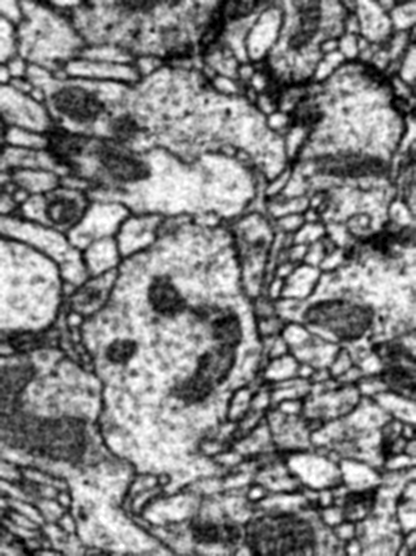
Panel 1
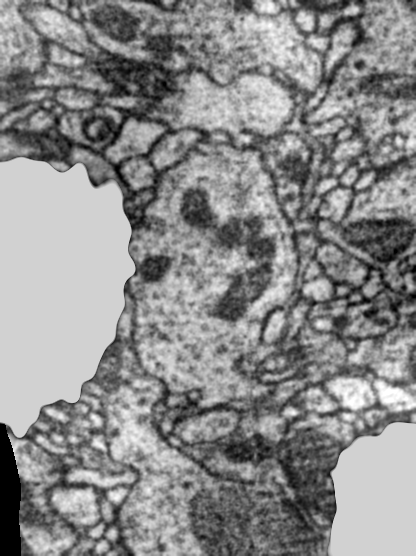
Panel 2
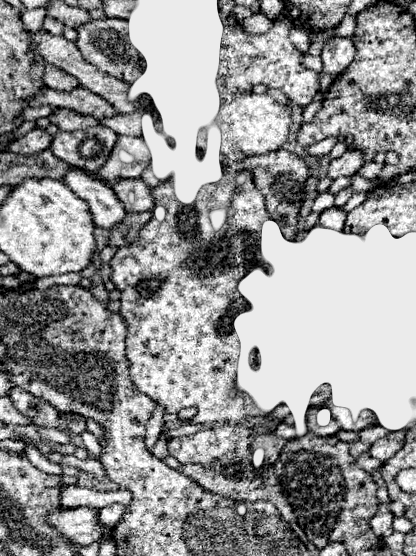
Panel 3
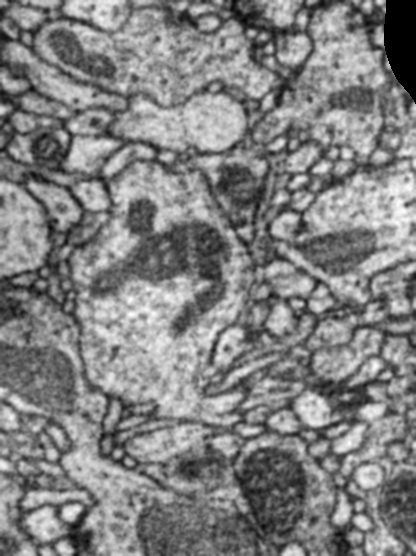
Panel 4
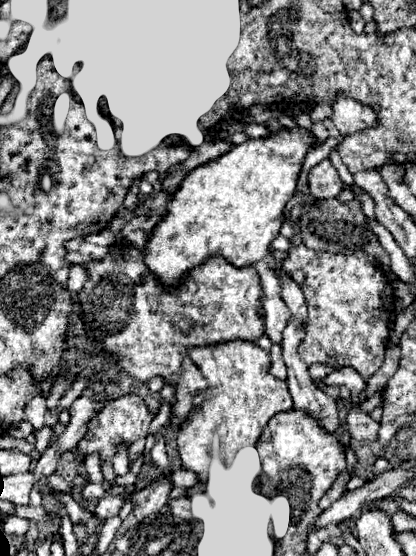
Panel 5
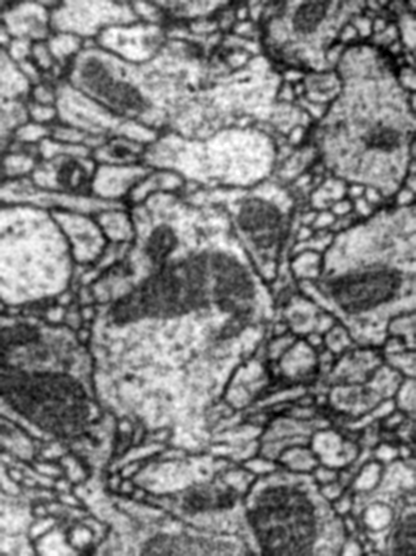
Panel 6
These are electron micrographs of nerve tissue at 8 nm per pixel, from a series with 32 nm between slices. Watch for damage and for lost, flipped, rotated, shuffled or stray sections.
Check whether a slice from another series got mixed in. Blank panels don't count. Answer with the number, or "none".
5

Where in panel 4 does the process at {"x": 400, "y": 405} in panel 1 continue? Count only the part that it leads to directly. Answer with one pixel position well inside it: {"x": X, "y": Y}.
{"x": 399, "y": 354}

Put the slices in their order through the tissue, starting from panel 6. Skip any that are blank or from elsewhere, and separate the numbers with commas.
6, 4, 3, 2, 1

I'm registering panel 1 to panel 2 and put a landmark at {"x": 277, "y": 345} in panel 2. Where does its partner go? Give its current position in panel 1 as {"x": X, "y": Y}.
{"x": 245, "y": 426}

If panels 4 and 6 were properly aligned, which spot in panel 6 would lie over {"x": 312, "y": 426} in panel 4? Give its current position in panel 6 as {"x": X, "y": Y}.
{"x": 323, "y": 464}

